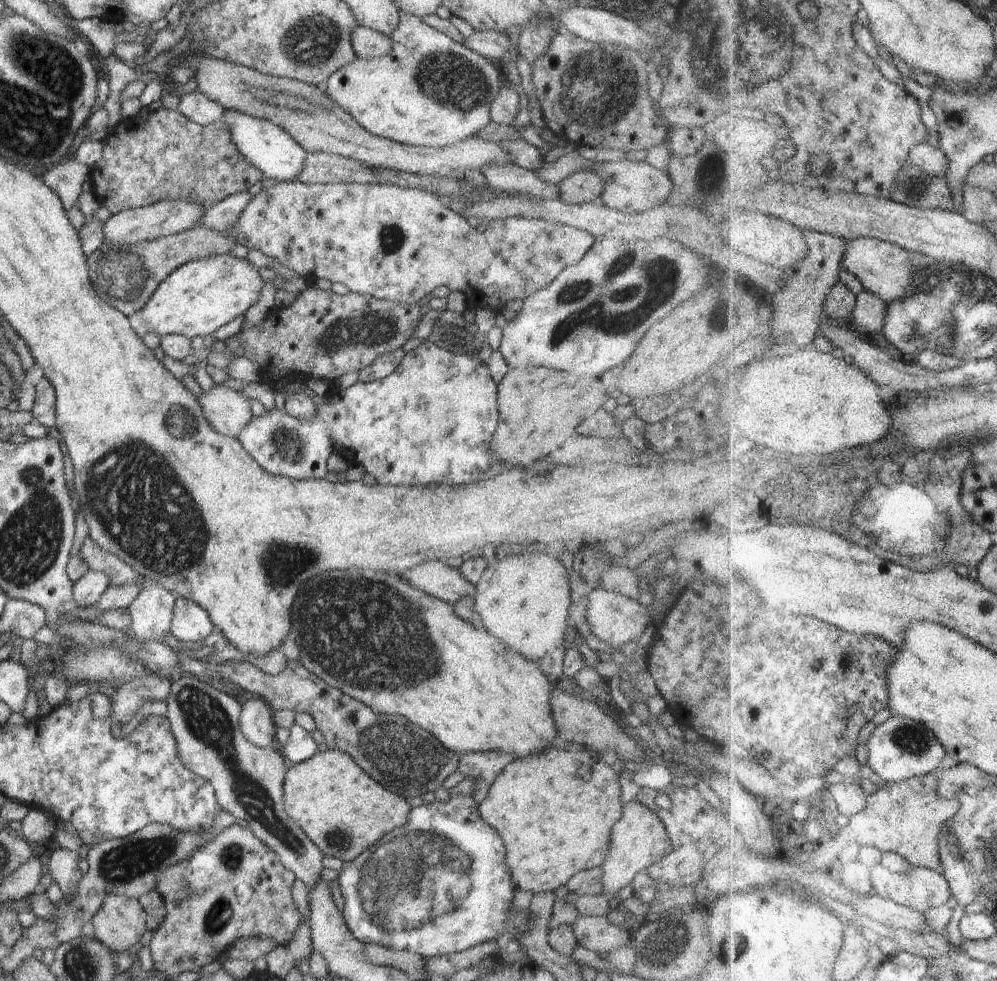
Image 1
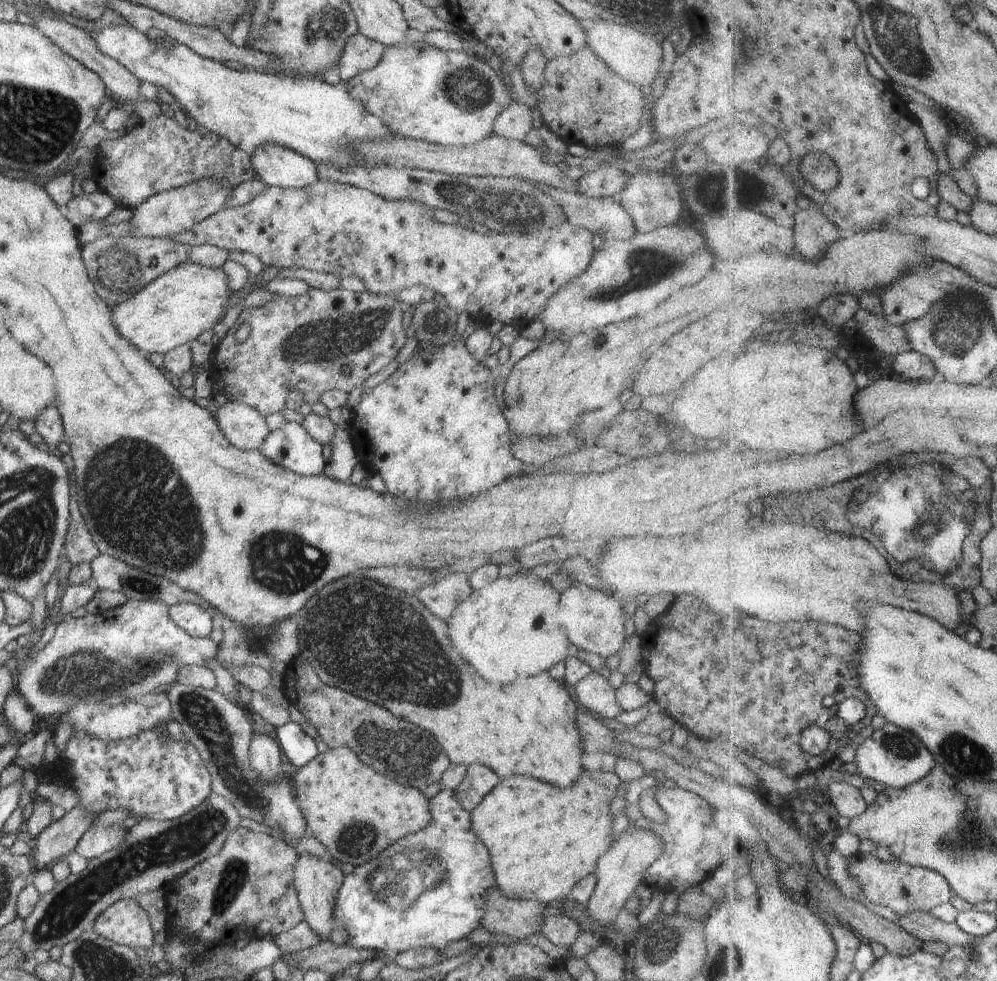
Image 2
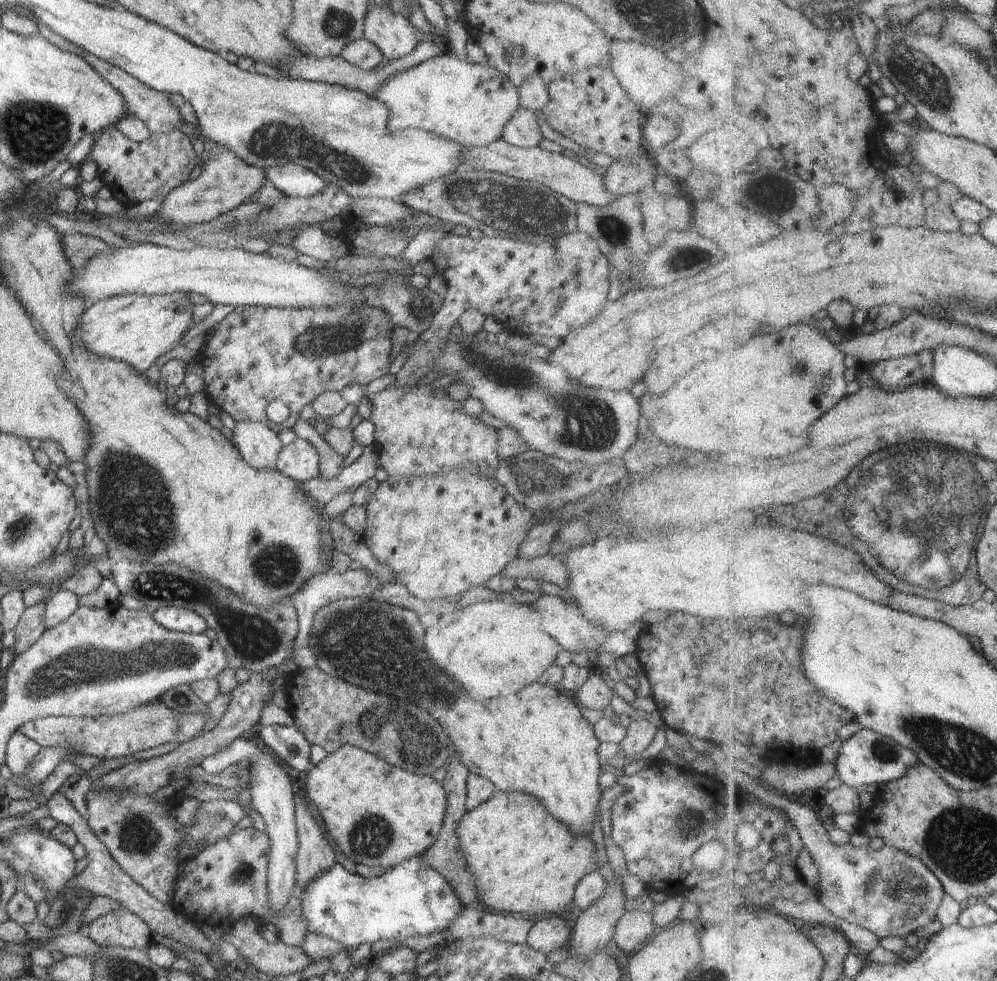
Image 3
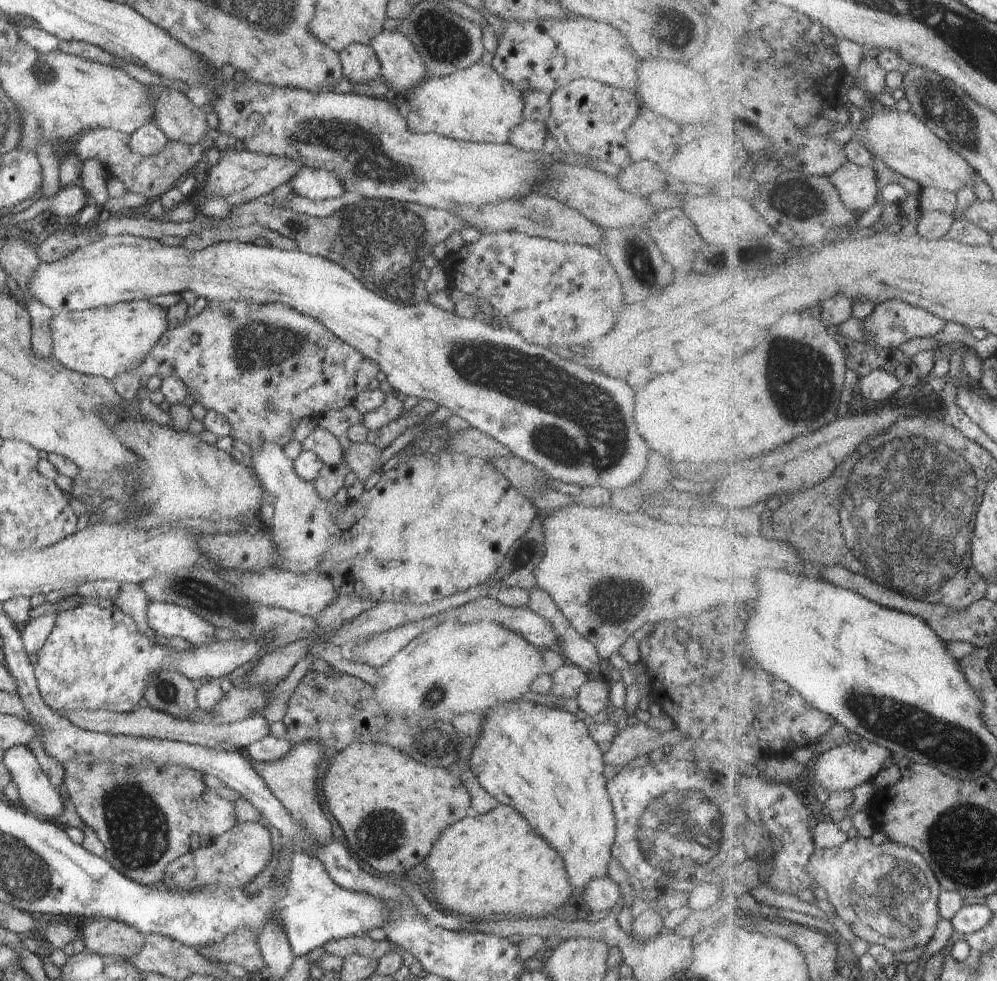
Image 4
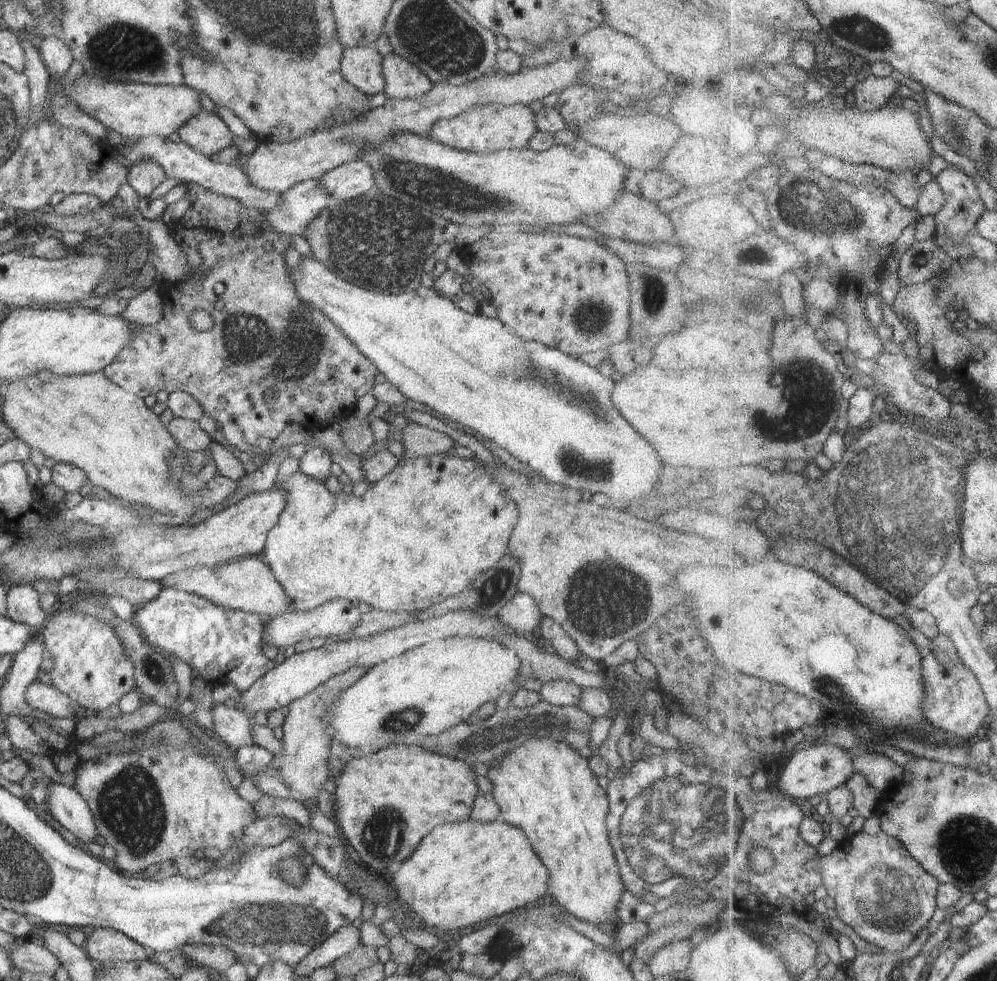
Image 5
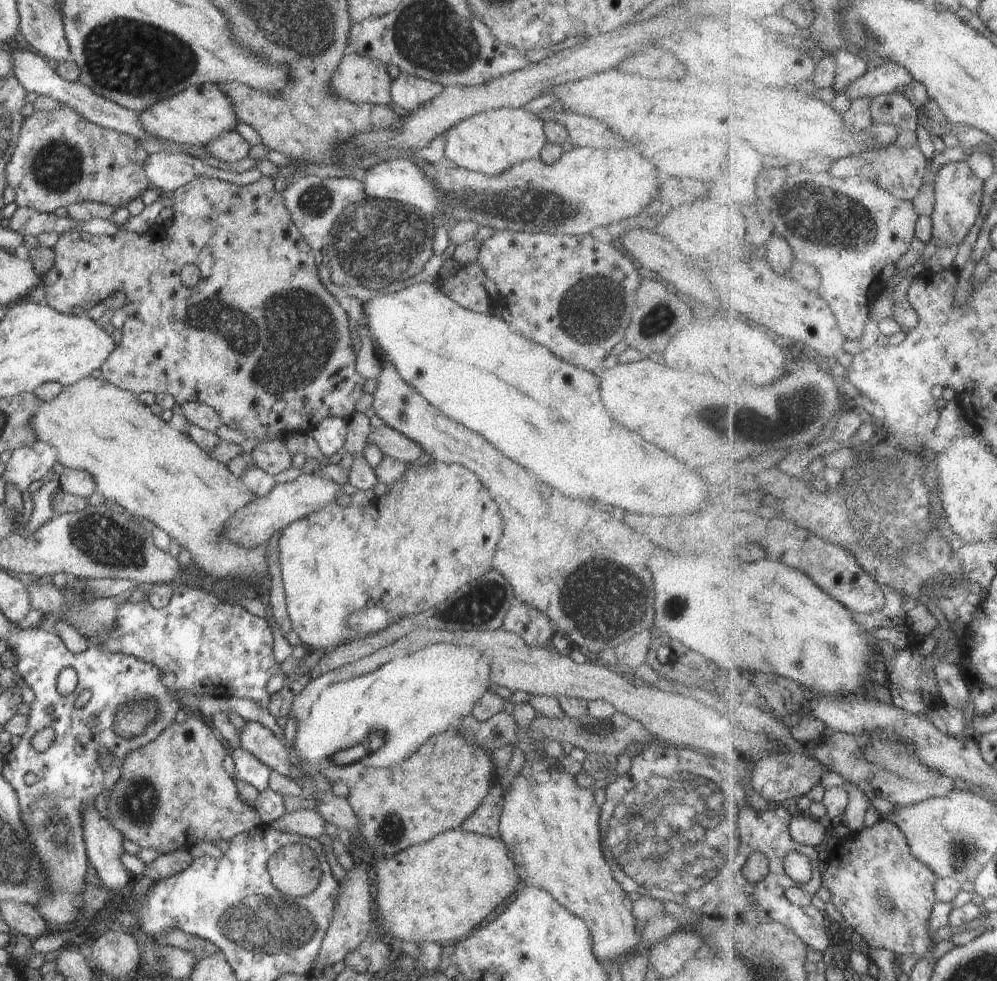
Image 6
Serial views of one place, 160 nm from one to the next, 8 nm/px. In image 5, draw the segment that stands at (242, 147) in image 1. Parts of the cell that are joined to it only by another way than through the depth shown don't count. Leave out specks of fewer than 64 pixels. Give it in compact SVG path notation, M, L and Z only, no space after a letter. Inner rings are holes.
M359 159L334 168L318 179L318 182L335 202L352 200L370 192L373 187L376 188L374 170L368 166L368 162Z

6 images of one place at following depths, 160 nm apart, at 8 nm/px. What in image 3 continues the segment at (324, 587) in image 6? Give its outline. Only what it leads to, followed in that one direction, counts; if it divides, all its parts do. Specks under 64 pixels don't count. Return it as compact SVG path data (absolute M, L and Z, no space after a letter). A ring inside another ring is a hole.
M246 419L235 422L229 433L242 458L258 470L276 469L278 452L283 447L278 435L265 424ZM457 470L448 471L447 473L443 473L442 475L426 475L425 477L389 476L387 480L379 484L379 487L377 488L376 492L373 494L372 499L368 502L366 506L367 506L366 528L368 533L368 541L366 542L365 538L361 536L363 541L370 548L373 556L375 556L378 559L378 561L384 564L388 564L388 566L394 569L394 572L396 572L397 574L396 583L403 584L410 591L410 594L413 594L417 599L425 601L439 599L439 598L446 598L446 597L448 598L455 597L456 595L459 595L464 591L467 591L469 588L475 587L476 585L482 585L486 583L488 579L491 579L493 576L502 573L503 570L508 566L508 564L510 564L510 562L512 562L512 560L514 560L517 557L518 547L529 533L530 526L532 526L532 520L534 518L533 510L530 510L528 507L525 507L523 504L516 502L516 500L512 498L512 495L508 494L506 492L506 489L498 481L496 481L495 478L488 479L485 475L482 474L469 473L468 471L457 471Z

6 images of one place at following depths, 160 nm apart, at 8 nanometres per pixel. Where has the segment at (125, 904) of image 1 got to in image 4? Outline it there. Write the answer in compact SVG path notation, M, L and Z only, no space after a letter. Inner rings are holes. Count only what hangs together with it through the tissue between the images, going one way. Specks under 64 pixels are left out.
M94 919L80 929L86 951L102 958L132 958L144 947L143 935L116 920Z

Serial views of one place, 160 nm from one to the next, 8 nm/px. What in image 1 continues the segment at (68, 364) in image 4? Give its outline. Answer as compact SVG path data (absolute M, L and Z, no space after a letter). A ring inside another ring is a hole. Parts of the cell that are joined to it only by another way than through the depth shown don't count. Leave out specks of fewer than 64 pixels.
M230 254L207 256L183 264L160 283L141 310L143 321L149 327L148 332L156 332L160 336L177 334L189 339L194 336L212 334L218 328L222 328L224 324L246 314L246 311L258 302L260 290L264 288L265 284L258 273L259 269L248 263L247 259L234 257Z

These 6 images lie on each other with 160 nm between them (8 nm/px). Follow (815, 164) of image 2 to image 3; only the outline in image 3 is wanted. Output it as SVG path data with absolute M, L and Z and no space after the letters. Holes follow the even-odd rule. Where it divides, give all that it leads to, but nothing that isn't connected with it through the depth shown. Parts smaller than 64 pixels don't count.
M839 183L820 190L823 215L815 220L816 229L832 232L831 228L838 224L847 224L847 220L855 214L859 197L854 189Z

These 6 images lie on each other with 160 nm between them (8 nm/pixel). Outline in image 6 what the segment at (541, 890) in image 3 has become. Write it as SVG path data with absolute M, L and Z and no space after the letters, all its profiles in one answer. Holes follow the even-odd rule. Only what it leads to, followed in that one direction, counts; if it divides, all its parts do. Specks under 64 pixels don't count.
M462 828L442 831L422 844L396 853L390 860L379 858L371 862L376 865L378 873L378 888L374 895L375 915L387 939L397 944L406 941L443 946L463 941L493 916L492 912L504 898L523 884L499 836L465 833Z

